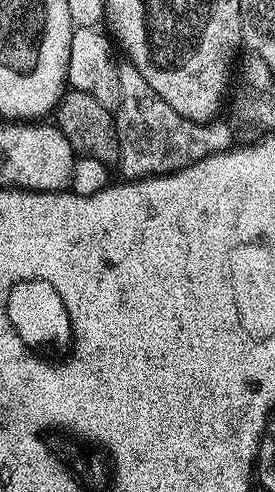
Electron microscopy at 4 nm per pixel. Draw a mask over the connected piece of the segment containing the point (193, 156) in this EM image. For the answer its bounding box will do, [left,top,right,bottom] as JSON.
[116,63,234,179]

